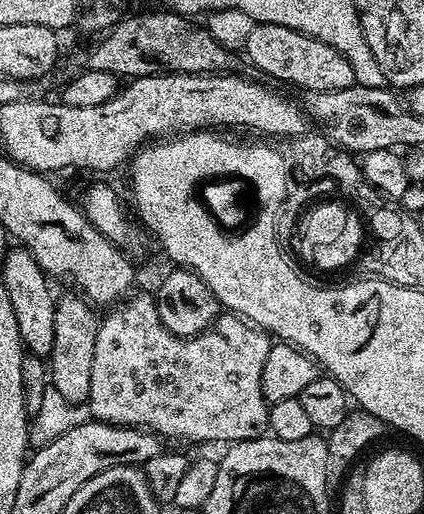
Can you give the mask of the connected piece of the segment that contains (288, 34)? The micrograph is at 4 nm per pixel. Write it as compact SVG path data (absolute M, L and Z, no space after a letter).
M258 23L254 31L250 31L250 40L246 42L243 52L252 60L253 67L261 69L266 76L273 77L276 81L285 81L288 85L297 85L308 93L342 91L356 84L354 67L346 63L346 55L338 55L334 47L310 35L302 35L290 27Z

